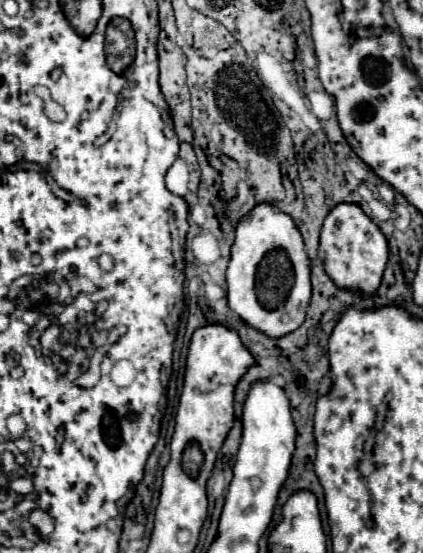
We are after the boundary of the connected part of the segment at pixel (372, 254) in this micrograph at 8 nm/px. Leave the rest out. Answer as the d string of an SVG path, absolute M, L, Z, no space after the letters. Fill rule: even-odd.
M338 204L324 220L320 234L320 252L328 276L340 288L358 288L366 296L372 296L380 282L388 262L388 242L380 228L362 212L356 204Z

